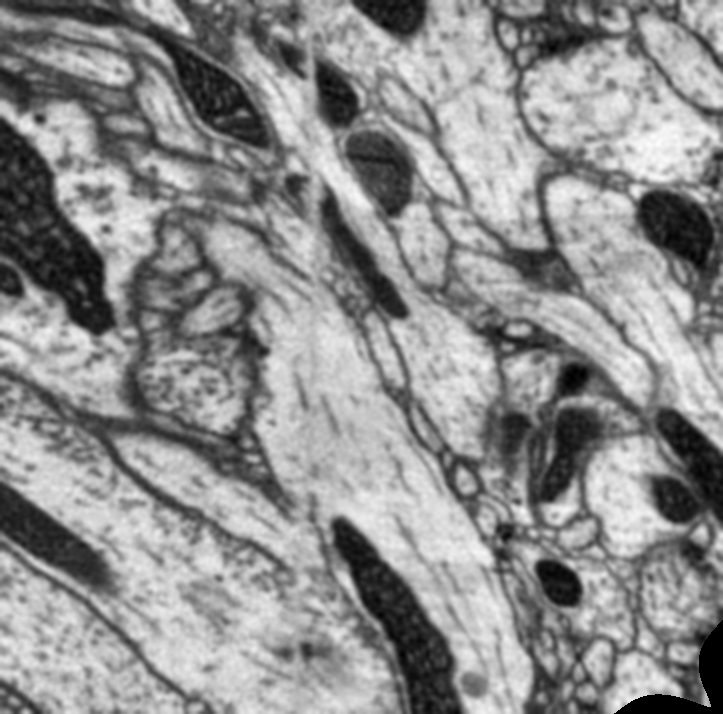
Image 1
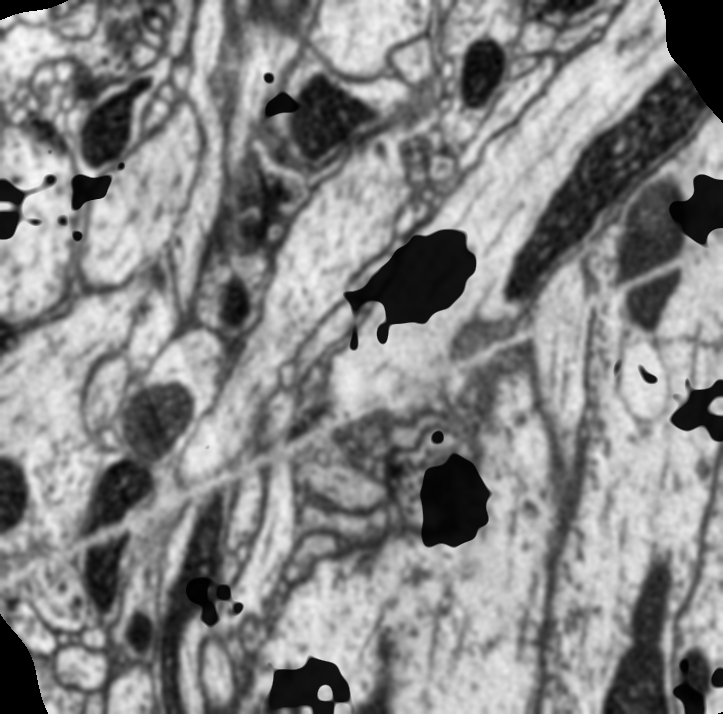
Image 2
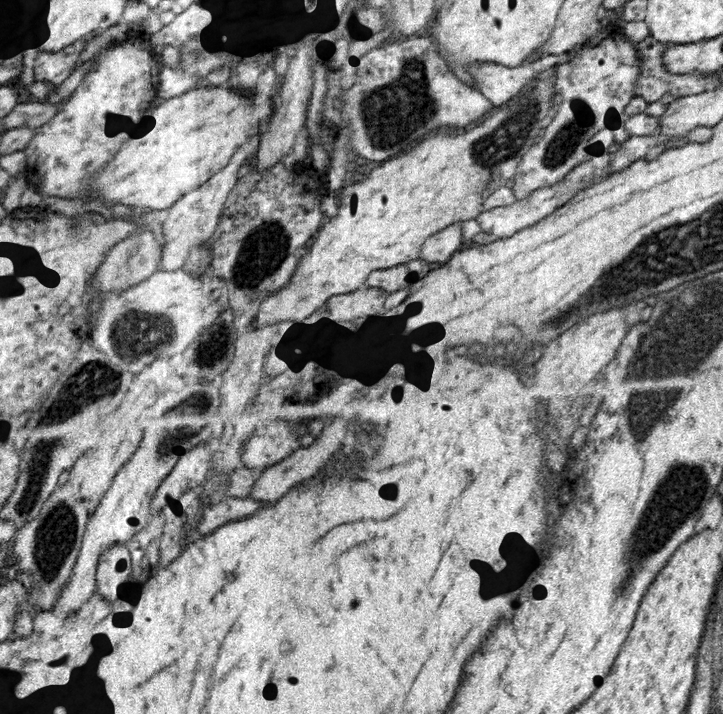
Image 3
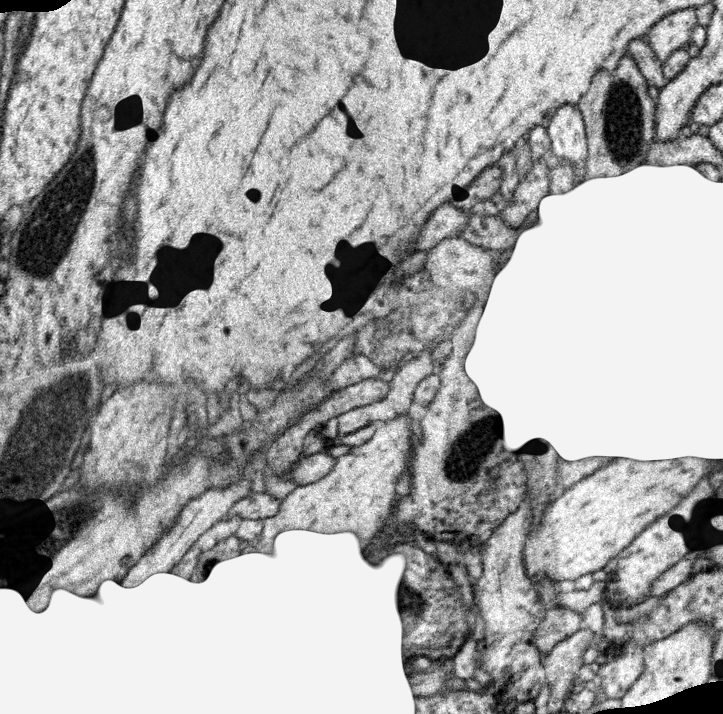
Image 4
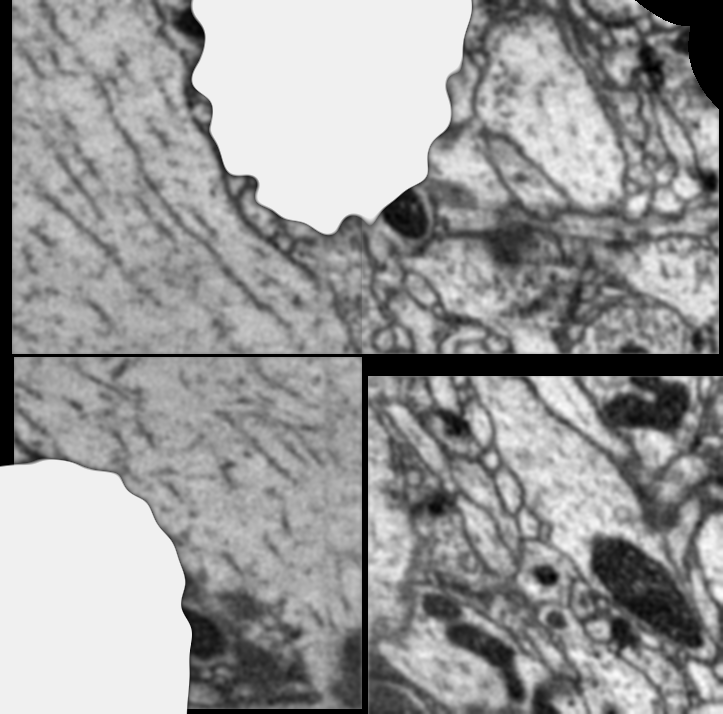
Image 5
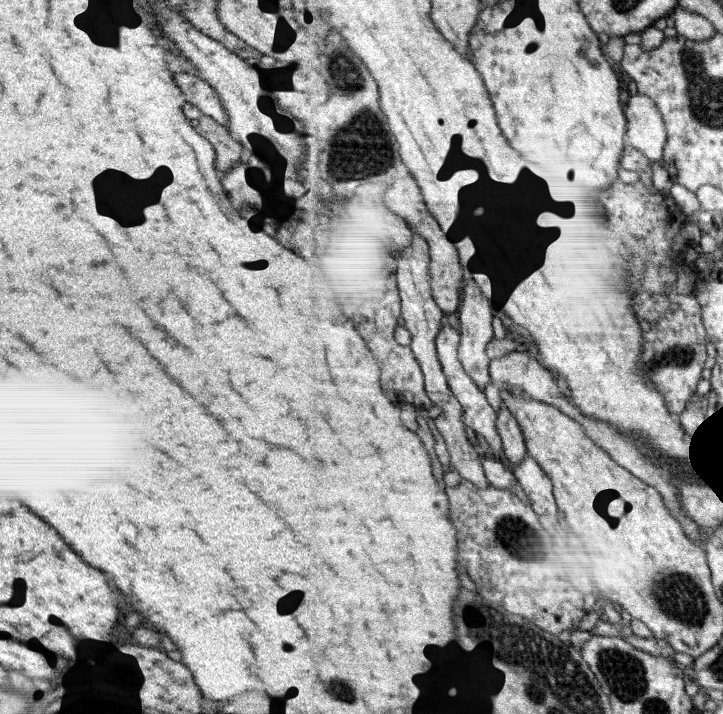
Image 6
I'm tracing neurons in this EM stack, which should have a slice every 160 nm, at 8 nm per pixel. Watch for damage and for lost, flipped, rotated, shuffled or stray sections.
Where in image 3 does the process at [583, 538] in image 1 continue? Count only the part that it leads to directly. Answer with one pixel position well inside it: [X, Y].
[500, 83]

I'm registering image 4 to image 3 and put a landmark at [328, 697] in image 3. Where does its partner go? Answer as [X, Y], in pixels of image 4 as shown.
[338, 12]

